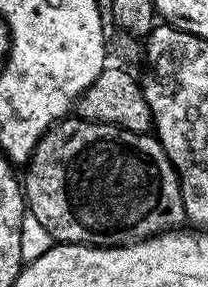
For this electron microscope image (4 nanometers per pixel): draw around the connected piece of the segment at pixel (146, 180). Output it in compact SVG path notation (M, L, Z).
M63 119L57 125L52 126L50 130L36 143L34 153L31 155L24 172L24 196L28 206L28 212L36 216L41 226L48 231L53 240L58 243L68 245L128 245L135 241L142 241L146 237L154 237L157 233L173 231L186 221L186 212L184 211L184 199L180 191L178 182L178 173L172 167L164 147L158 141L157 136L150 133L133 133L127 129L121 129L115 125L105 125L99 121L84 121L81 119Z

